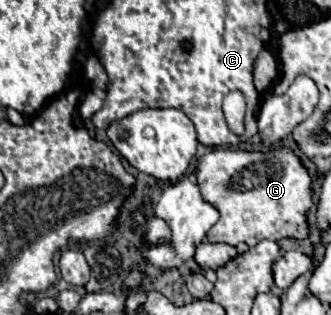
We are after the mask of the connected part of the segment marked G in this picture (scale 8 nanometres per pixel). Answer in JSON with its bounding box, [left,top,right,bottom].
[193,148,311,246]

